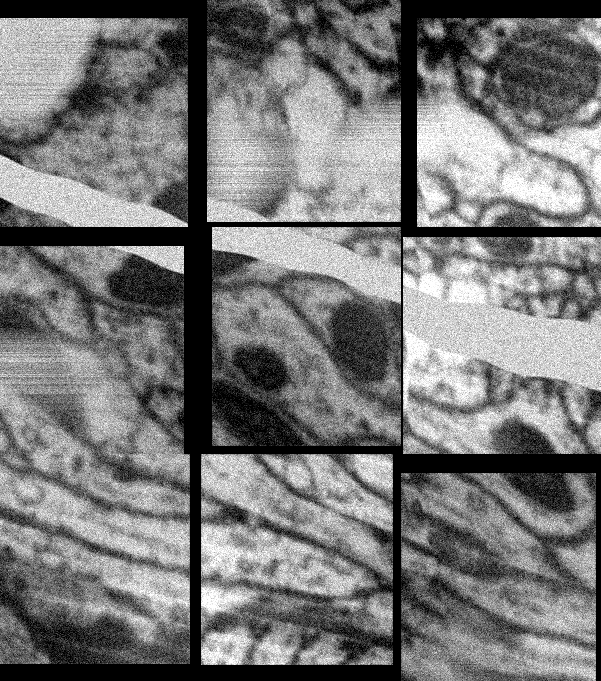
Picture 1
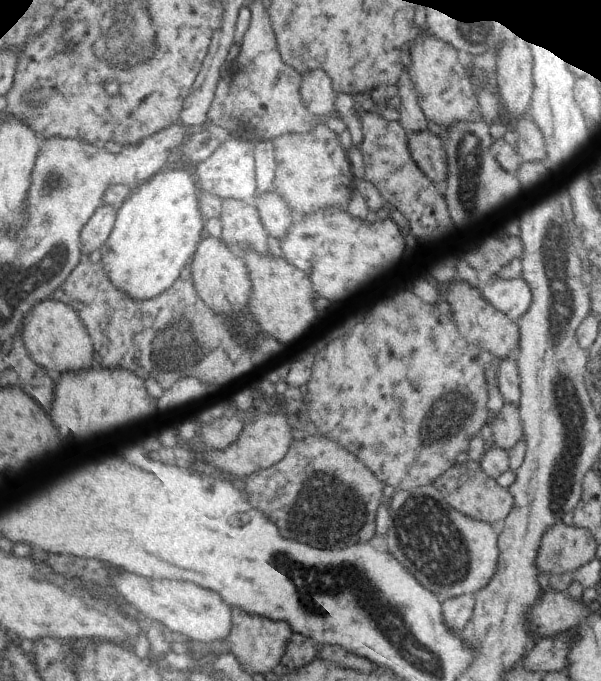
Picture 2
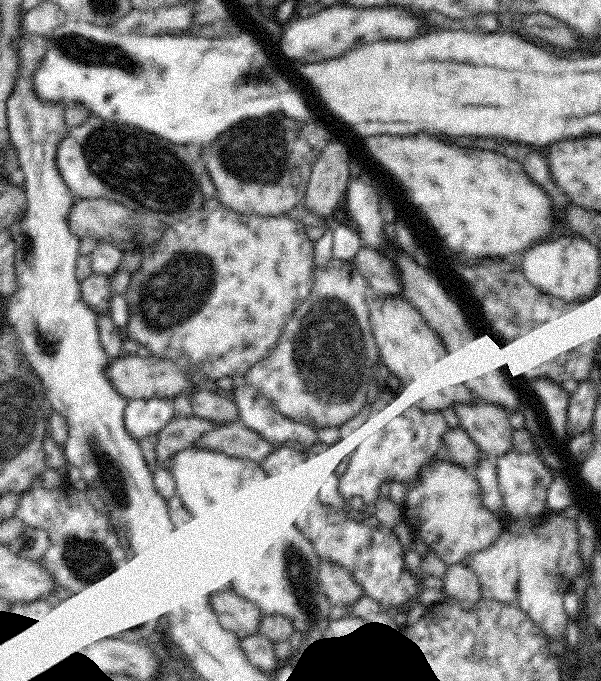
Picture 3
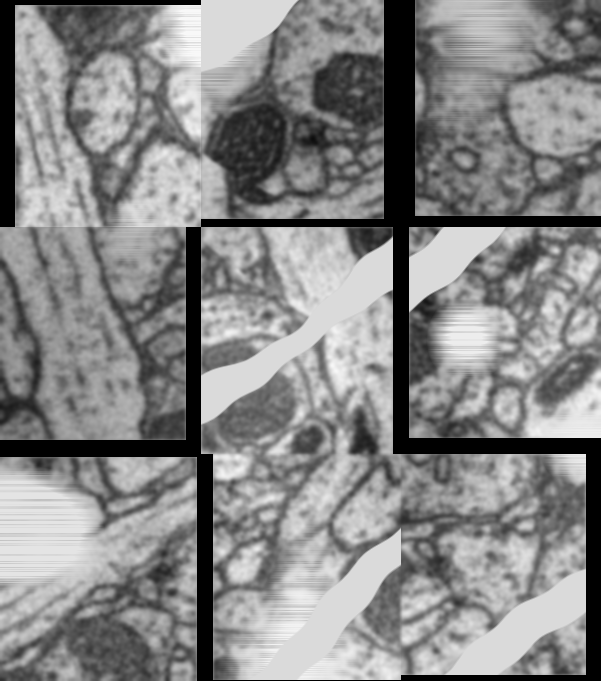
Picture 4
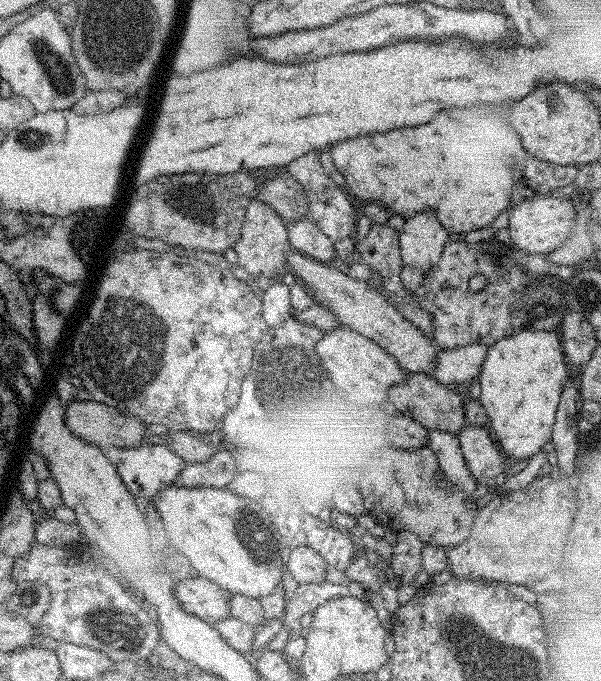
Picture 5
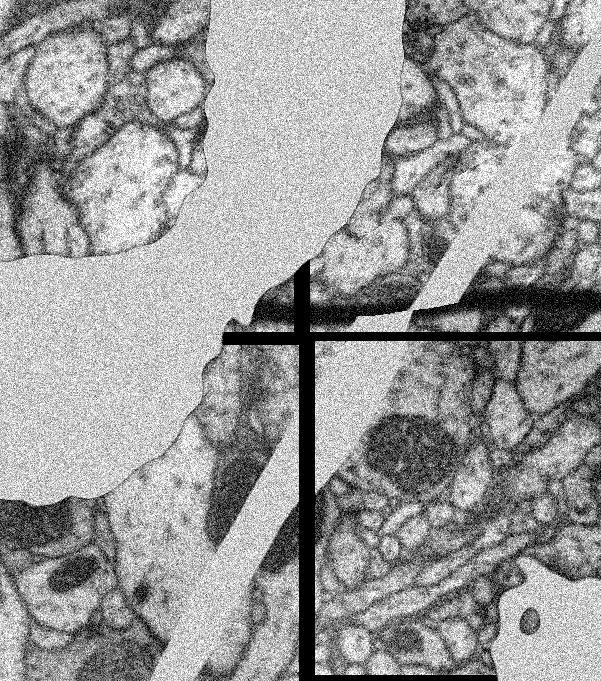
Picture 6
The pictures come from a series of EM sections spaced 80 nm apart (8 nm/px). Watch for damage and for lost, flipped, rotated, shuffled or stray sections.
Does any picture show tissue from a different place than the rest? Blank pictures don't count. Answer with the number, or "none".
1

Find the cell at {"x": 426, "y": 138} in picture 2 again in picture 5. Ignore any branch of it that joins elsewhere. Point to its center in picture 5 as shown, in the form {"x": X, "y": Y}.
{"x": 305, "y": 566}

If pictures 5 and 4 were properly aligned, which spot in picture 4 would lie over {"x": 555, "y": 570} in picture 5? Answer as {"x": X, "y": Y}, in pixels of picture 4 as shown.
{"x": 515, "y": 524}

